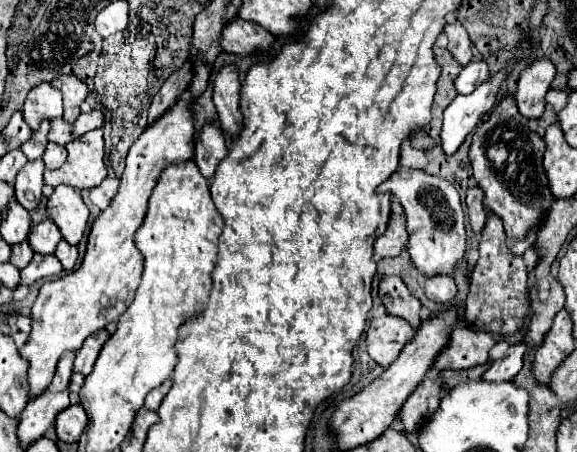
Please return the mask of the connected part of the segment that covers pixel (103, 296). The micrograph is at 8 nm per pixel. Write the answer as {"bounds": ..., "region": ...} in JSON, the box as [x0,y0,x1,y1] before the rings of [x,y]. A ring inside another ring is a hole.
{"bounds":[21,90,195,400],"region":[[[185,90],[179,102],[153,122],[153,126],[145,128],[139,140],[129,148],[119,192],[109,208],[93,222],[81,266],[67,276],[45,282],[39,288],[37,300],[31,308],[31,336],[21,348],[21,356],[29,362],[29,400],[37,398],[49,386],[55,366],[65,350],[79,350],[87,336],[105,328],[109,322],[117,322],[125,308],[133,302],[143,272],[143,256],[135,248],[133,236],[143,224],[147,200],[161,170],[173,162],[193,158],[195,128],[191,120],[191,100],[193,96]]]}

